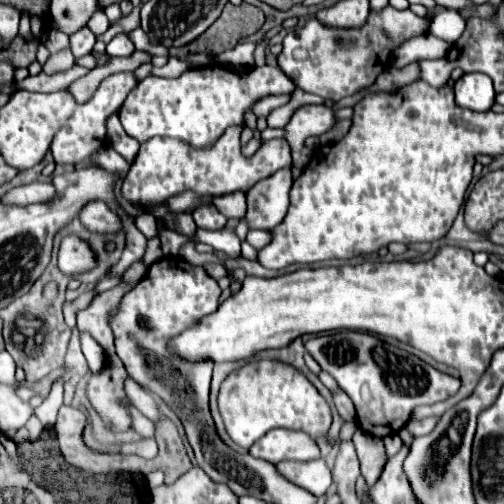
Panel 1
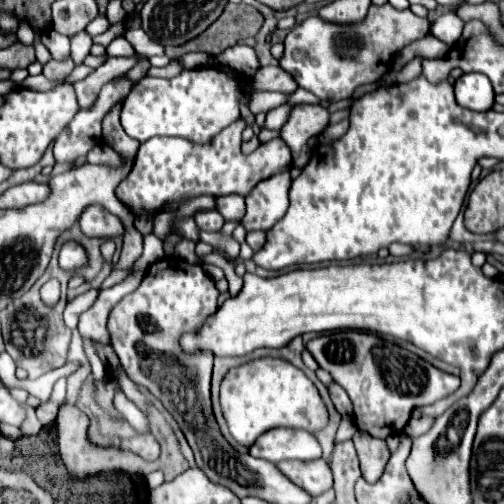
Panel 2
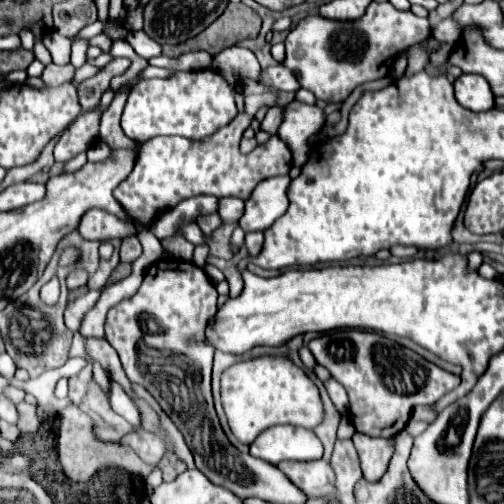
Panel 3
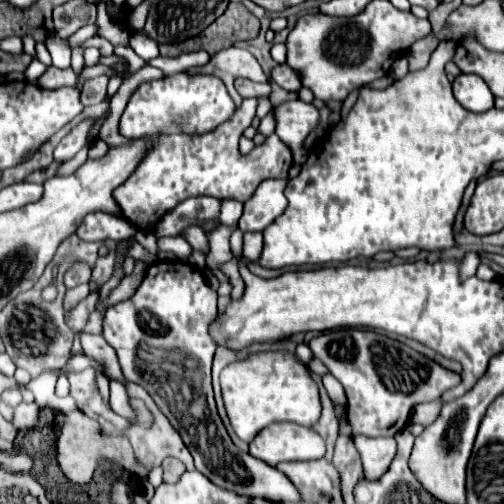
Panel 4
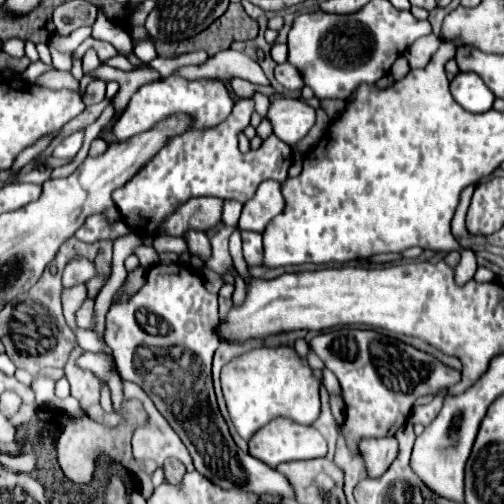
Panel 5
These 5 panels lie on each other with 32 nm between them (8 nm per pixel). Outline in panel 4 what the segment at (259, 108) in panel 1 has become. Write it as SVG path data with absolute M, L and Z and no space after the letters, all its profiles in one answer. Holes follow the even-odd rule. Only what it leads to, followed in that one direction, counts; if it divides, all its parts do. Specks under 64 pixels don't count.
M257 97L245 98L242 108L236 108L236 116L232 116L228 124L216 128L216 132L210 132L208 136L200 136L200 140L196 140L196 136L160 136L144 154L132 176L114 192L114 200L124 208L124 218L138 230L152 232L160 216L190 196L214 196L220 200L236 198L246 202L262 180L286 178L292 166L292 154L278 136L270 136L246 156L238 150L242 128L251 125L256 108Z

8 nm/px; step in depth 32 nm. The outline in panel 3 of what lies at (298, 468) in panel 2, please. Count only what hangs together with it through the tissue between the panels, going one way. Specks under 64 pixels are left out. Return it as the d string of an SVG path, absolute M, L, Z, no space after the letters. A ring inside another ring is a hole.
M326 460L312 462L280 462L278 468L300 488L308 498L328 496L334 492L334 472Z

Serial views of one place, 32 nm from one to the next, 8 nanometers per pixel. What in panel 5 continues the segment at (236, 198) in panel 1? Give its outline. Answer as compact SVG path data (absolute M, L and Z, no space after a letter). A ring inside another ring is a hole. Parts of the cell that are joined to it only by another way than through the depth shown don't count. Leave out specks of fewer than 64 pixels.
M226 200L224 202L224 208L222 208L222 224L236 228L240 214L242 214L242 204L240 202L232 202L232 200Z

